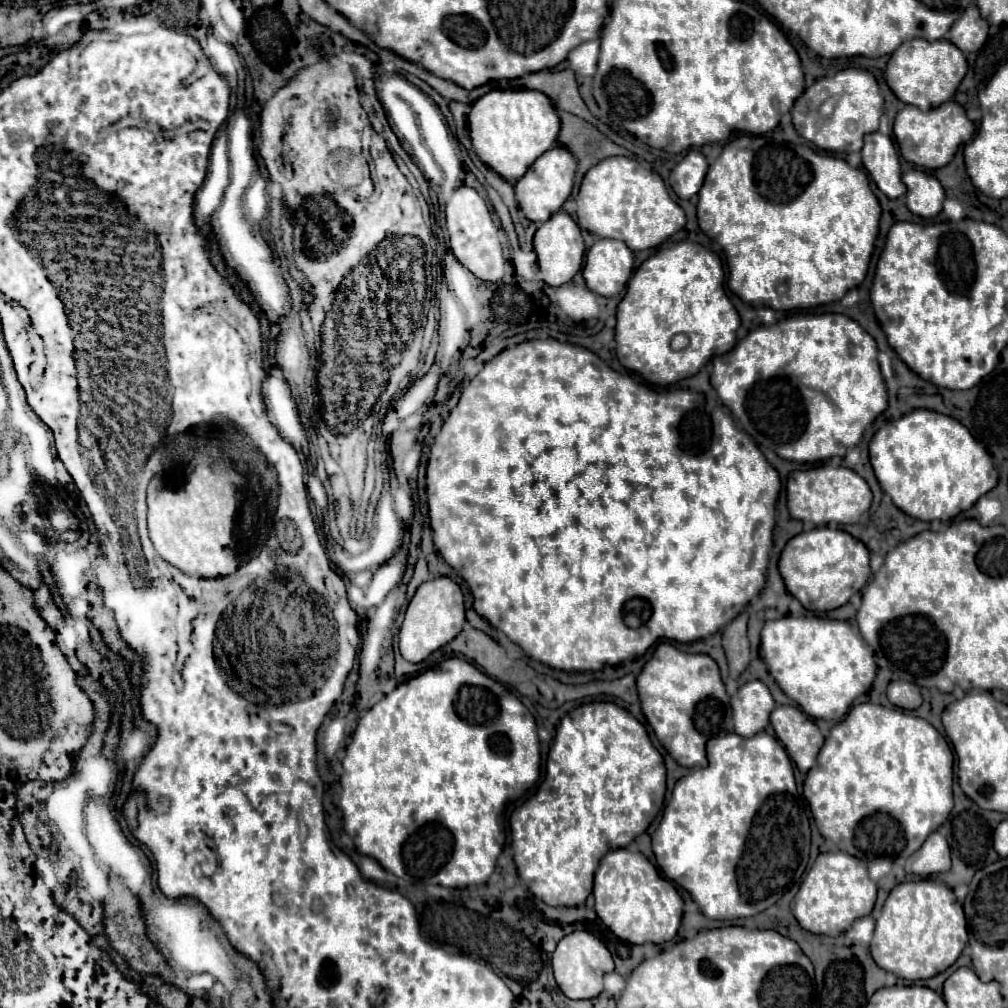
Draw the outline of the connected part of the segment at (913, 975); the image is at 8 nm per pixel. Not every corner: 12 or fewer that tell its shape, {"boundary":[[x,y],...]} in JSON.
{"boundary":[[902,882],[870,952],[904,980],[950,968],[968,942],[954,892]]}

